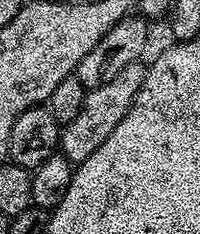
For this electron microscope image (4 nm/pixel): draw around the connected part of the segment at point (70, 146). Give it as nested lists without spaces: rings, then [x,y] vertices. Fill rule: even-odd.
[[[141,62],[129,63],[124,65],[124,69],[120,69],[120,73],[116,73],[116,77],[112,77],[112,81],[108,81],[108,85],[87,90],[80,113],[76,113],[74,120],[65,124],[60,131],[60,151],[71,164],[83,163],[88,157],[92,157],[92,153],[96,153],[96,149],[100,149],[100,145],[104,145],[108,133],[112,133],[112,129],[120,125],[135,97],[140,93],[145,76],[146,67]]]

